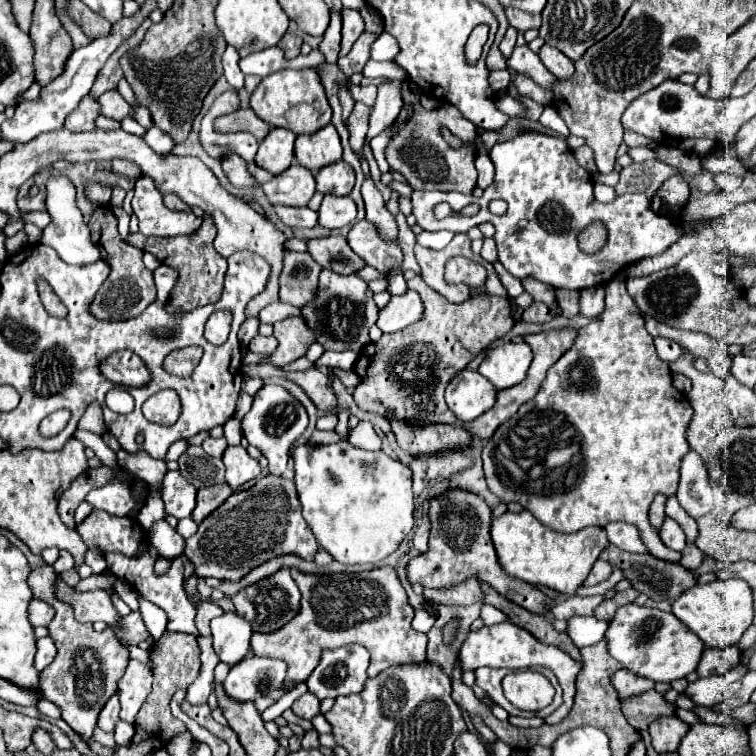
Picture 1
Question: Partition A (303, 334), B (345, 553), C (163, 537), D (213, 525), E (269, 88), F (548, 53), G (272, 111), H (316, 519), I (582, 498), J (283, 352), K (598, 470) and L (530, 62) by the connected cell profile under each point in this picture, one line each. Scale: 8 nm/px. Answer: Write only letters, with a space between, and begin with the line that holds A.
A J
B H
C
D
E G
F
I K
L

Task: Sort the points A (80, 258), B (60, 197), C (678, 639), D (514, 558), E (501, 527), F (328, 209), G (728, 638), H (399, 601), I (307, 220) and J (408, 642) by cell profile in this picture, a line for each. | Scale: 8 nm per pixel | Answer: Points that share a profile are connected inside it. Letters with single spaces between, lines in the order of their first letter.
A B
C
D E
F
G
H J
I

